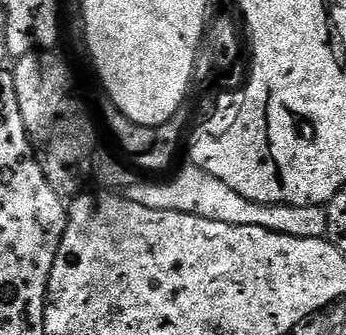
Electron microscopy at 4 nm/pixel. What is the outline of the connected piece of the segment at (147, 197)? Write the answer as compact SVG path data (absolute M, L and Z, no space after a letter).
M186 167L178 177L173 177L162 185L152 185L149 181L152 180L145 179L132 185L127 190L129 200L143 207L199 215L203 219L211 219L219 223L263 227L276 233L286 233L303 239L324 238L329 232L329 211L324 205L308 205L307 207L260 205L251 199L243 199L243 195L239 195L239 191L231 191L231 187L223 183L223 179L215 179L215 175L207 175L207 171L202 169Z

